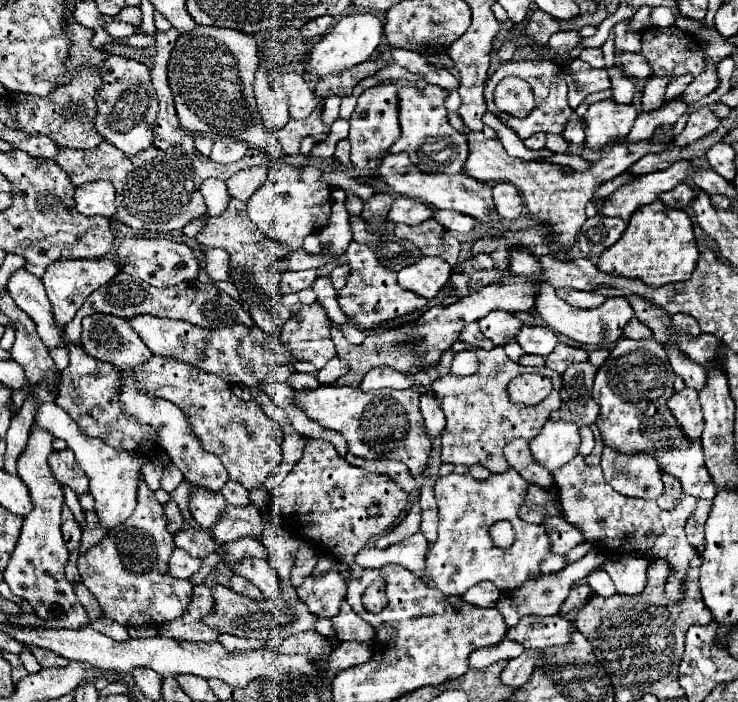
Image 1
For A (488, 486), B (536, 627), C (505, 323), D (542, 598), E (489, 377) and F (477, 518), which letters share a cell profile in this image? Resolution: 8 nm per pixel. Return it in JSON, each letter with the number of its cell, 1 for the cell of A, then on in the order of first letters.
{"A":1,"B":2,"C":3,"D":4,"E":5,"F":1}

